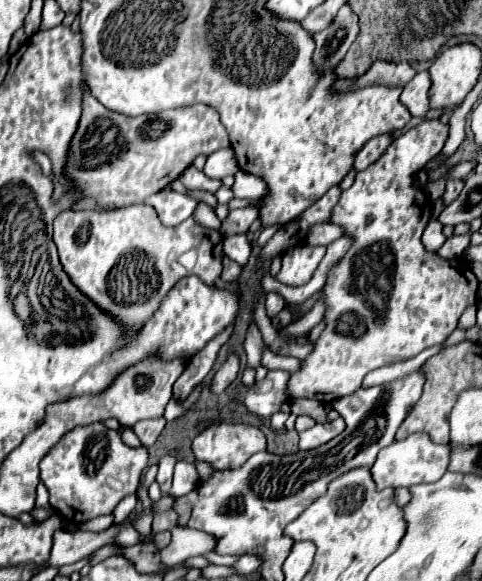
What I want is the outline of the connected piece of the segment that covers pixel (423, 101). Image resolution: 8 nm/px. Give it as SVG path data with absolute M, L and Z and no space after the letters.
M419 72L409 84L403 86L401 102L411 112L411 116L425 116L429 110L429 72Z

